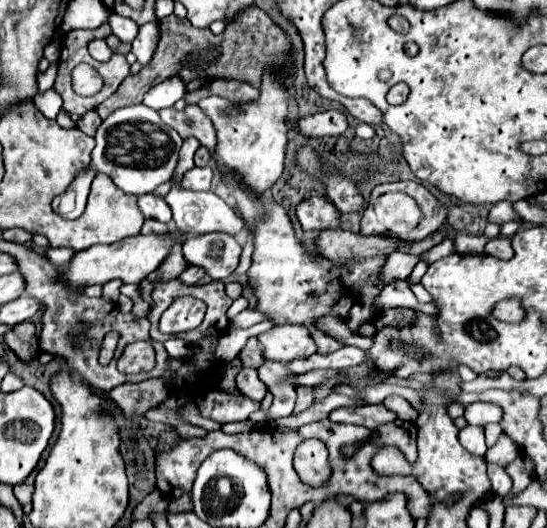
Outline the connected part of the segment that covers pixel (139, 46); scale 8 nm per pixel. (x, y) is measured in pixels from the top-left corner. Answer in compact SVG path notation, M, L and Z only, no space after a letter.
M147 23L141 27L139 35L133 41L133 55L137 57L137 63L147 65L157 49L159 43L159 25L157 23Z

